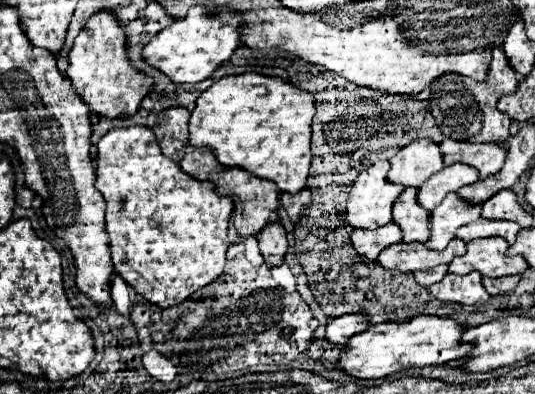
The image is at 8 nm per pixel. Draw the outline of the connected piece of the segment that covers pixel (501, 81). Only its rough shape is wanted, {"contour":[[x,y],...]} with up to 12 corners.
{"contour":[[494,47],[486,81],[444,73],[430,111],[450,139],[506,141],[518,79]]}

